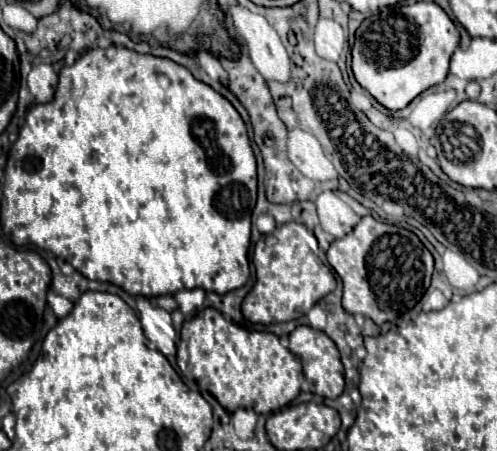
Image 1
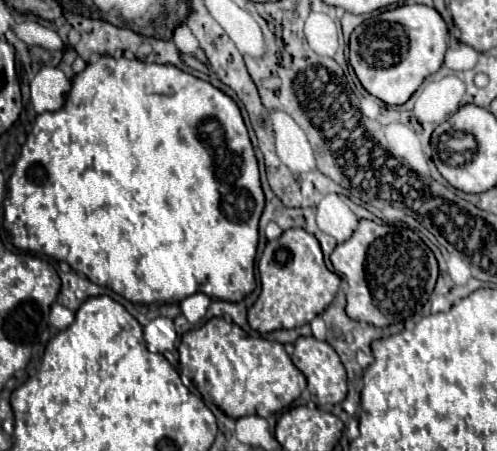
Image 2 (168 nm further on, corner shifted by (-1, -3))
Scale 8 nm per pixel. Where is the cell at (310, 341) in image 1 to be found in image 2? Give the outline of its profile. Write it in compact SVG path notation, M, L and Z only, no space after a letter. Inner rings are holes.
M299 337L295 341L295 351L291 355L295 367L305 375L307 379L307 389L317 405L335 405L341 403L347 395L347 375L345 367L335 353L335 349L327 341L319 341L315 337Z

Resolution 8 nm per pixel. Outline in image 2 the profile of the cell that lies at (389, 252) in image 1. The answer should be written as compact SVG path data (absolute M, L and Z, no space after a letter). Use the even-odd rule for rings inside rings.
M369 219L359 221L359 227L351 235L351 239L335 247L335 251L331 253L331 263L335 273L347 281L347 315L355 321L365 321L375 327L387 327L417 313L427 303L437 281L435 255L415 231L395 225L377 225Z

